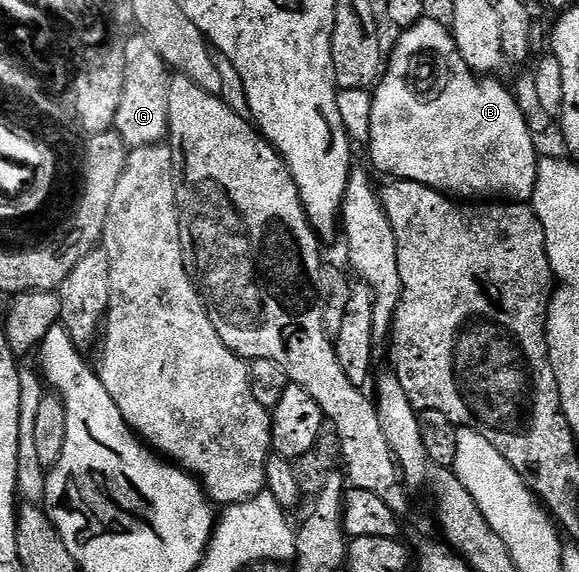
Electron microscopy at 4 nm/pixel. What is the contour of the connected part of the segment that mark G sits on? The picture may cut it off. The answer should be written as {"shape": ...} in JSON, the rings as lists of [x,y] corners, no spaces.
{"shape":[[[133,33],[133,38],[123,39],[122,45],[126,56],[126,84],[122,88],[122,102],[118,104],[115,131],[129,148],[137,146],[155,146],[168,138],[168,79],[169,67],[165,66],[162,56],[150,44],[150,40],[142,34]]]}

